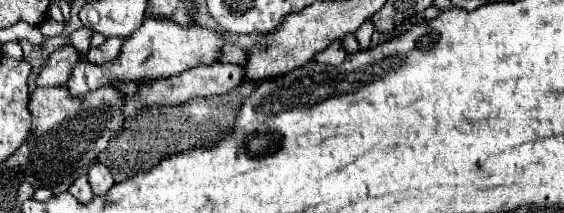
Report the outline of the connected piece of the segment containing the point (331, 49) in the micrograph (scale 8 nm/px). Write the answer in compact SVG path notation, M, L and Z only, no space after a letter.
M340 41L330 43L322 53L318 53L314 57L314 61L318 61L318 63L330 63L330 65L340 65L344 59L346 59L346 49L342 47Z

